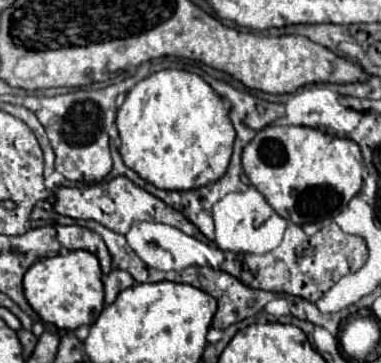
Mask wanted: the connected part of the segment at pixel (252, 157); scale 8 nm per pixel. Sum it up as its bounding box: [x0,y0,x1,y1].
[241,124,363,226]

